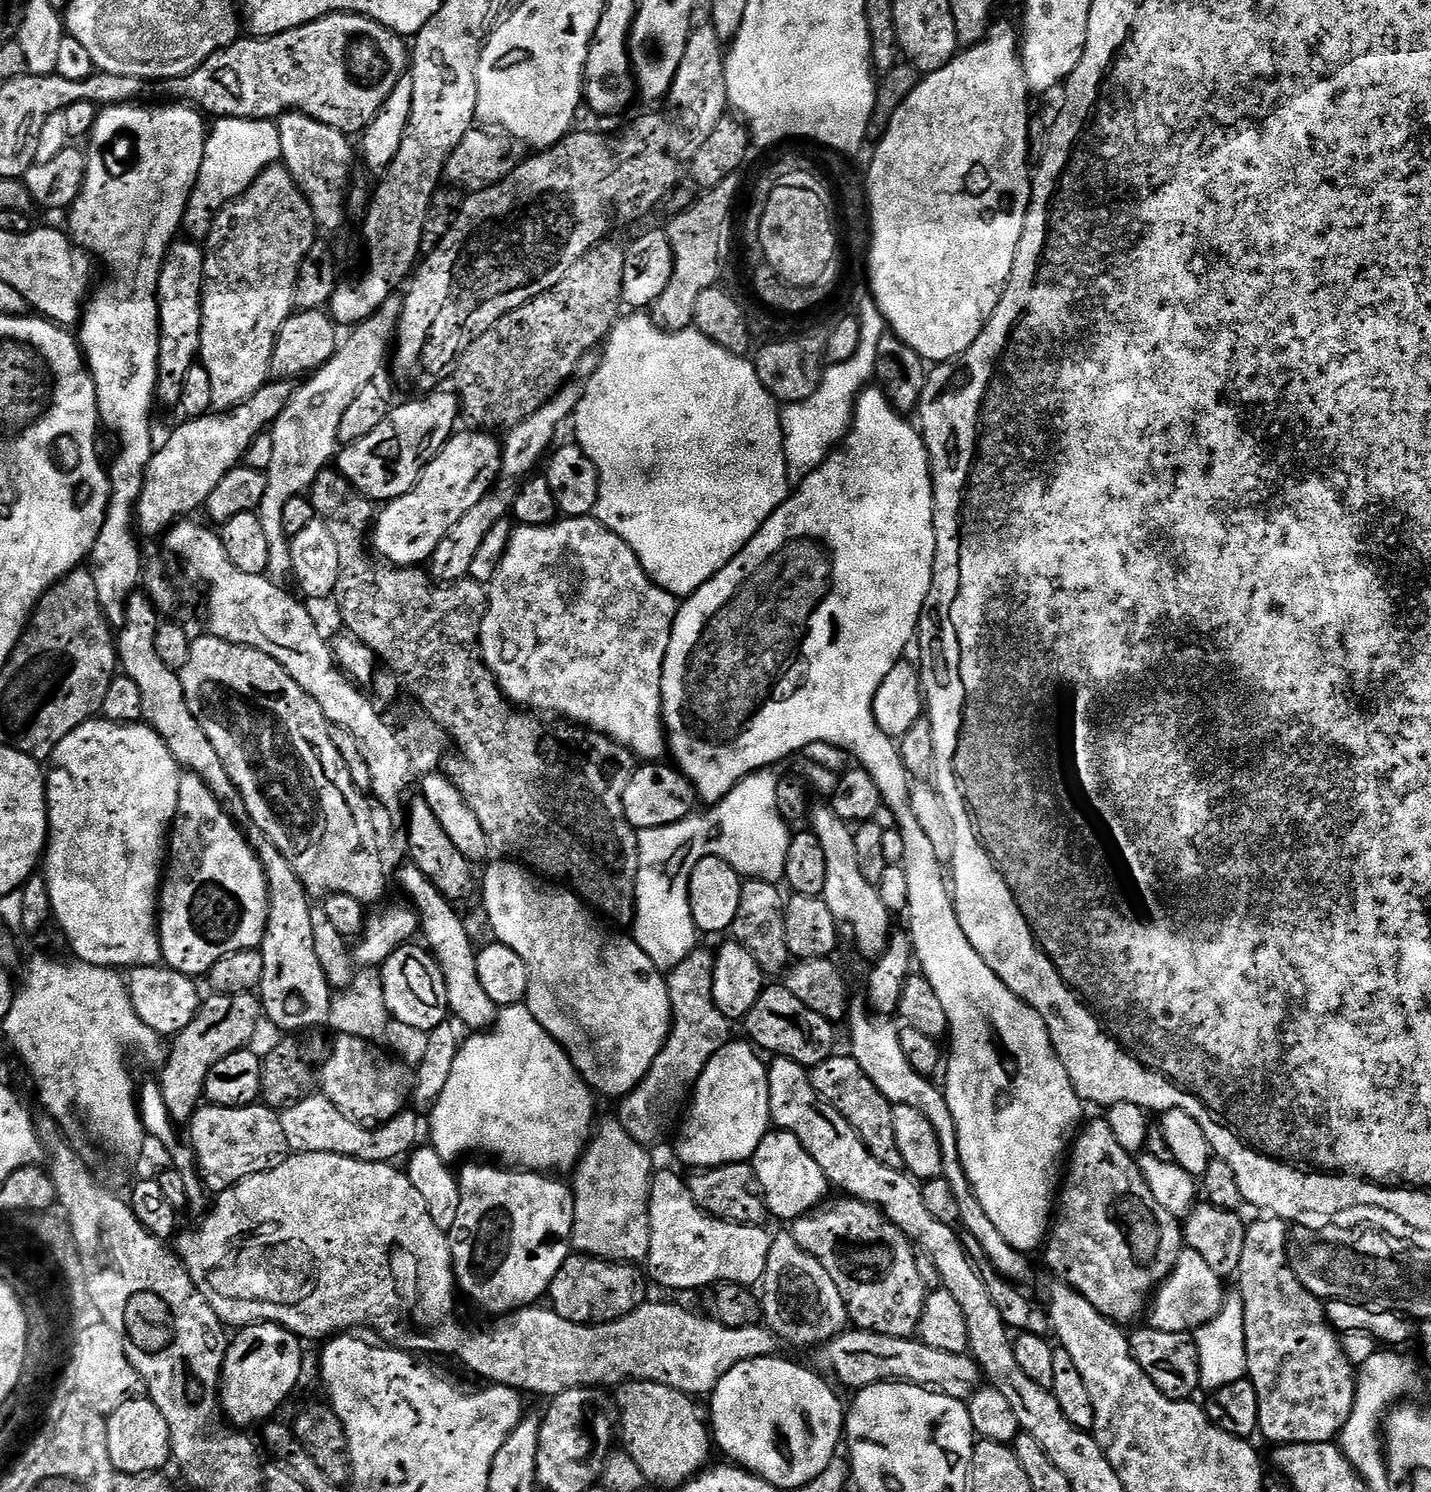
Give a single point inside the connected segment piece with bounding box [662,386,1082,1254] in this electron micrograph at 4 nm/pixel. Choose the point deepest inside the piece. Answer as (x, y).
(785, 647)

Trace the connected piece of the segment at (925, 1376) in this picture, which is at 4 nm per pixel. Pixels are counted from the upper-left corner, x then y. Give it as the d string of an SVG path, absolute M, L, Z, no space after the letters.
M845 1330L833 1340L819 1349L820 1360L851 1390L859 1390L875 1384L899 1382L901 1384L917 1384L920 1388L931 1388L934 1392L941 1392L955 1400L969 1401L972 1395L982 1386L982 1373L971 1355L950 1354L946 1350L934 1350L934 1346L926 1346L919 1338L894 1338L883 1336L877 1332L862 1332L859 1330Z

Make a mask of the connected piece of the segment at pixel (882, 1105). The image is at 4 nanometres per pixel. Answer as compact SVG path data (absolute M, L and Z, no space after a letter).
M833 1054L811 1069L810 1079L814 1090L818 1090L820 1097L830 1102L830 1106L834 1106L834 1110L838 1110L850 1126L854 1126L866 1150L870 1150L882 1166L903 1169L902 1154L898 1154L898 1137L894 1134L893 1104L884 1097L882 1090L878 1090L878 1086L874 1086L874 1082L870 1082L870 1078L866 1078L866 1070L858 1066L851 1054L840 1055Z

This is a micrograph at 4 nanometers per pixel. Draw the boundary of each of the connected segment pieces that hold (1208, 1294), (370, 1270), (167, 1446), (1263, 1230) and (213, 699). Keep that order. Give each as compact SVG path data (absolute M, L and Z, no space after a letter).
M1185 1247L1172 1273L1151 1297L1151 1327L1171 1332L1195 1333L1196 1329L1211 1322L1224 1309L1226 1299L1224 1284L1225 1281L1218 1274L1214 1274L1214 1270L1210 1270L1202 1254L1198 1254L1190 1247Z
M318 1152L289 1155L288 1160L282 1162L282 1166L274 1166L274 1170L254 1174L238 1182L233 1188L227 1188L226 1191L219 1193L215 1197L216 1205L209 1210L208 1217L197 1226L196 1232L181 1231L179 1233L174 1244L175 1251L184 1263L184 1269L190 1274L194 1286L198 1286L202 1298L210 1302L214 1314L218 1314L218 1318L224 1321L225 1325L232 1327L233 1324L233 1329L245 1328L247 1324L280 1324L286 1330L293 1332L295 1336L299 1336L301 1341L320 1340L319 1342L324 1342L337 1334L356 1330L352 1328L369 1328L370 1331L377 1332L381 1336L379 1339L385 1345L401 1348L403 1352L413 1354L445 1352L448 1356L457 1356L470 1371L477 1372L484 1382L515 1388L521 1394L533 1392L534 1395L545 1396L545 1398L551 1398L575 1388L604 1390L609 1387L607 1384L619 1386L633 1380L653 1380L656 1384L665 1384L693 1398L707 1397L718 1386L720 1379L730 1370L734 1370L734 1366L738 1366L738 1362L775 1356L781 1351L782 1341L766 1326L756 1324L746 1326L744 1329L734 1329L721 1324L715 1318L707 1320L706 1317L699 1316L696 1312L687 1312L680 1304L652 1304L653 1302L646 1302L638 1310L626 1314L621 1320L611 1320L609 1324L579 1324L562 1318L552 1311L551 1307L525 1306L492 1322L496 1324L490 1325L489 1328L467 1328L460 1321L459 1314L456 1313L458 1289L456 1275L452 1269L452 1248L448 1245L448 1234L438 1230L434 1218L430 1218L430 1210L426 1210L426 1202L422 1194L418 1194L414 1182L410 1182L407 1171L400 1169L399 1172L395 1167L397 1165L392 1162L379 1164L378 1162L360 1161L355 1160L354 1157L339 1156L338 1153Z
M129 1398L118 1406L118 1410L107 1413L108 1433L106 1442L110 1446L110 1462L117 1473L137 1476L147 1472L160 1472L170 1464L172 1439L166 1426L166 1418L147 1398Z
M1273 1216L1260 1219L1264 1220L1258 1220L1253 1225L1251 1223L1245 1229L1247 1238L1246 1242L1243 1243L1242 1262L1239 1264L1237 1272L1238 1281L1240 1280L1238 1294L1244 1303L1244 1345L1246 1346L1246 1366L1248 1367L1246 1379L1254 1386L1254 1390L1258 1390L1258 1432L1261 1437L1264 1435L1269 1440L1269 1445L1272 1446L1281 1444L1317 1444L1318 1442L1331 1444L1339 1437L1354 1410L1358 1372L1350 1362L1350 1358L1346 1356L1346 1350L1342 1346L1336 1329L1328 1322L1325 1301L1315 1296L1310 1290L1306 1290L1306 1286L1302 1286L1302 1282L1298 1282L1298 1278L1289 1264L1288 1234L1290 1230L1287 1221Z
M211 634L203 635L200 637L197 635L193 639L190 658L186 666L179 669L182 690L186 694L186 706L190 706L190 714L194 714L194 718L198 718L198 726L206 730L206 738L210 738L210 746L218 750L218 758L222 758L222 766L226 766L226 774L230 774L234 786L242 794L248 811L248 820L256 823L255 827L264 833L265 838L274 842L274 846L278 846L286 862L290 862L290 866L304 883L309 897L327 898L333 894L346 894L365 906L376 903L379 905L381 903L379 900L384 896L384 864L380 861L380 840L376 837L376 824L372 821L373 805L369 797L360 792L358 786L354 786L354 778L350 778L350 770L346 762L342 762L342 754L338 754L334 742L330 742L330 725L322 714L322 706L318 706L318 702L310 698L310 694L306 694L306 690L302 690L302 686L298 686L298 682L290 678L288 671L277 660L270 658L270 654L262 654L262 650L254 650L234 642L226 642Z

